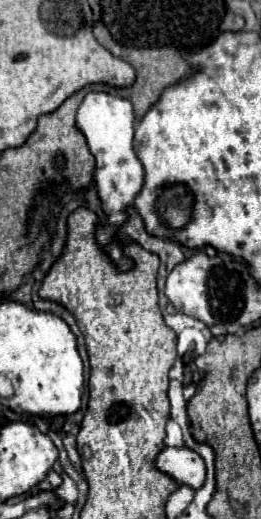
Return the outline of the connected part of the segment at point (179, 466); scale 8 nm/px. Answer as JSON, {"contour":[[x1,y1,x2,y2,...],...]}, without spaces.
{"contour":[[163,448,155,458,155,468,171,476,177,484,201,488,205,480,205,464,197,452,189,448]]}

